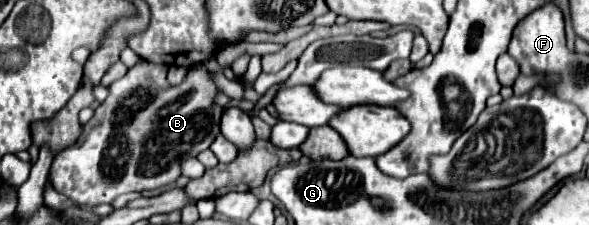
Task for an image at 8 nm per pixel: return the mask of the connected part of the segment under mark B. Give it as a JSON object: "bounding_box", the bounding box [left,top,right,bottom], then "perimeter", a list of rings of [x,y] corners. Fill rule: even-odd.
{"bounding_box":[50,61,224,207],"perimeter":[[[142,61],[128,69],[124,77],[108,85],[108,91],[110,93],[106,101],[102,101],[100,107],[94,111],[92,121],[88,125],[82,125],[80,141],[76,139],[76,143],[62,149],[54,157],[50,169],[50,181],[54,189],[66,195],[76,205],[82,207],[98,207],[104,203],[112,205],[112,201],[118,195],[170,185],[180,177],[182,163],[208,149],[212,141],[220,135],[220,119],[224,107],[214,101],[220,89],[214,83],[212,73],[202,63],[194,65],[186,79],[180,85],[172,87],[166,79],[162,65]]]}

